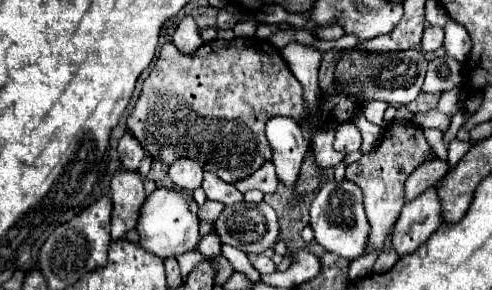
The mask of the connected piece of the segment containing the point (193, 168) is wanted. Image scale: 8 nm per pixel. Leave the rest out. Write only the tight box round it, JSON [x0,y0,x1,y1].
[169,158,203,192]

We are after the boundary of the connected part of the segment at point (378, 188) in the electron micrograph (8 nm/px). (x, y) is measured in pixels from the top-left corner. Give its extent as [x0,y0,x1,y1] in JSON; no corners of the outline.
[345,122,431,252]

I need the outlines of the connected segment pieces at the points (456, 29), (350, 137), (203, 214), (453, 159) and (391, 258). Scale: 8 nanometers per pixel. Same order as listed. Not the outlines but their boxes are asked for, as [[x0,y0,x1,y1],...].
[[445,20,471,62],[335,122,361,154],[199,202,223,224],[448,138,475,168],[373,250,399,274]]

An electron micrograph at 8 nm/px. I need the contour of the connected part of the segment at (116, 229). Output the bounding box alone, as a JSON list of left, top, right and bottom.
[111,170,145,240]

